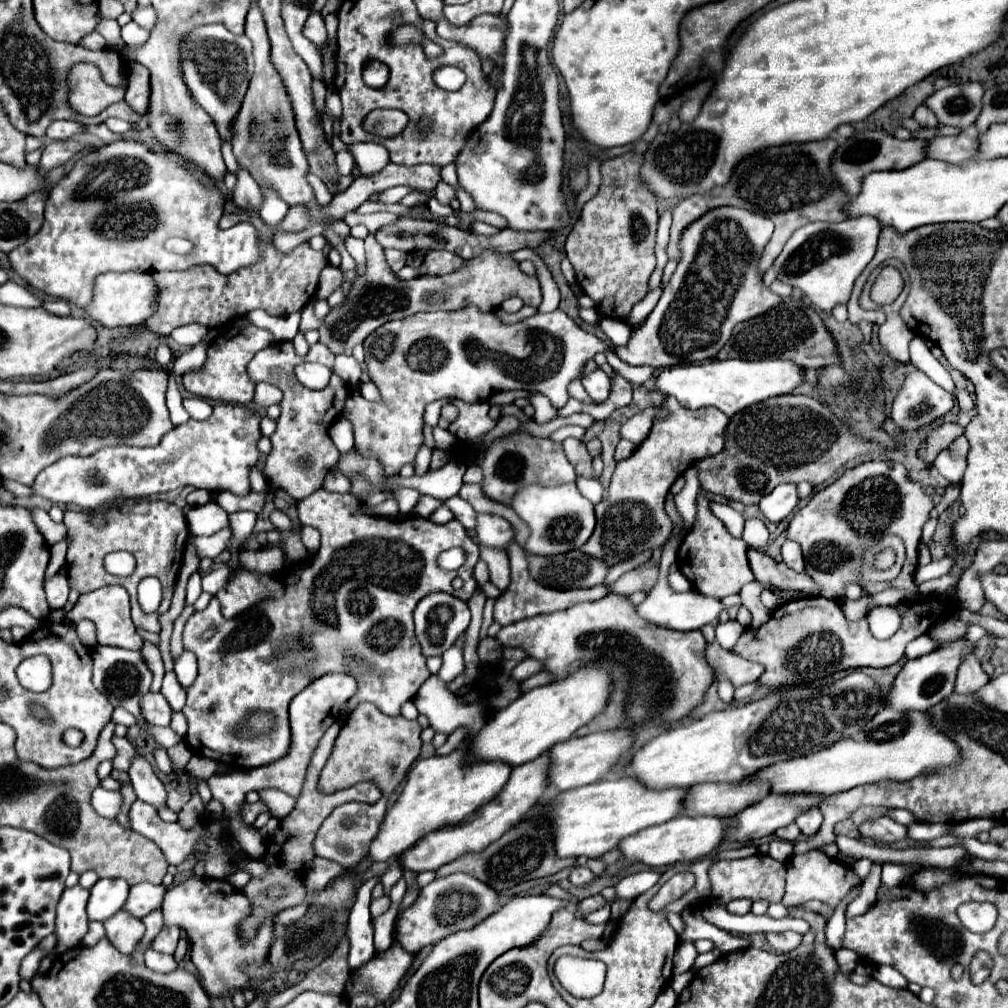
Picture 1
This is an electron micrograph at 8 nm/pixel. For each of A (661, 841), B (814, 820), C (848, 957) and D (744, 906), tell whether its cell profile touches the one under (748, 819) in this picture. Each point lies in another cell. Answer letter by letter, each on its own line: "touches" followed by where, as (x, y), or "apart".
A: touches (727, 829)
B: touches (803, 811)
C: apart
D: apart

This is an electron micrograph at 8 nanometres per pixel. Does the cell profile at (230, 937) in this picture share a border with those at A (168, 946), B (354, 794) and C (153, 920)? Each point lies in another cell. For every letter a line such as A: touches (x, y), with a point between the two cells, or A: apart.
A: touches (176, 926)
B: touches (248, 917)
C: touches (163, 916)

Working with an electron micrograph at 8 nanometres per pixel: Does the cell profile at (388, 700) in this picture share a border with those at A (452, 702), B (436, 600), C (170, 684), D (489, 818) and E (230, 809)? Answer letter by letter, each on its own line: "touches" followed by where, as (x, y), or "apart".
A: touches (420, 686)
B: touches (415, 607)
C: touches (185, 701)
D: apart
E: touches (288, 718)

